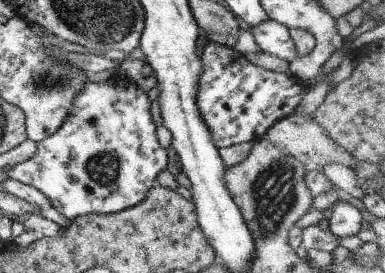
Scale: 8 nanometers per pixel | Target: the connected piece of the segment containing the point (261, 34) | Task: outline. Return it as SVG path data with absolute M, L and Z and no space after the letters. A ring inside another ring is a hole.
M266 18L255 26L248 28L260 52L288 62L296 58L294 44L290 39L288 29L277 21Z

